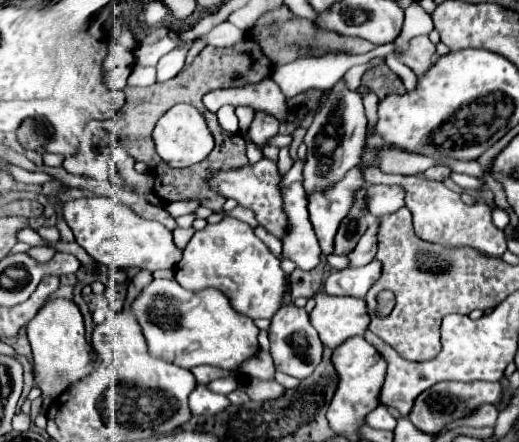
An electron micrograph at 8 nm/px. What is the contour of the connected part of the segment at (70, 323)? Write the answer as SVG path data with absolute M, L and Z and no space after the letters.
M50 299L26 325L26 337L34 355L34 377L42 395L58 395L94 369L94 351L84 339L84 319L72 299Z

